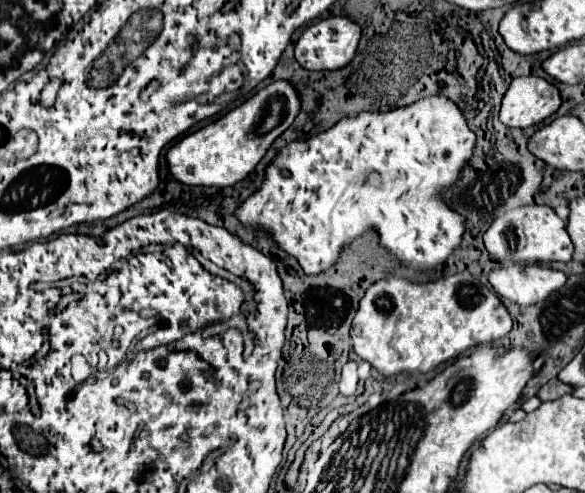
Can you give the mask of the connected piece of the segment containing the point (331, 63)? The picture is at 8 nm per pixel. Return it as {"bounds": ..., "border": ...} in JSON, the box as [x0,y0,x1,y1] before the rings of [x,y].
{"bounds":[296,16,360,70],"border":[[[332,16],[308,26],[296,42],[296,60],[306,70],[336,70],[346,66],[356,52],[360,40],[360,28],[348,18]]]}

